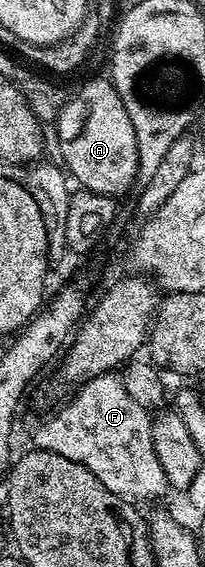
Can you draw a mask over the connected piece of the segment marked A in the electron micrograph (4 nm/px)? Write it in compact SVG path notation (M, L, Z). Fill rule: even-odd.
M109 77L94 78L78 95L71 97L61 109L56 119L58 126L58 150L70 169L69 177L78 181L77 185L84 190L97 194L119 196L126 189L133 187L137 180L136 132L132 132L132 120L124 112L124 104L116 92L114 83Z

